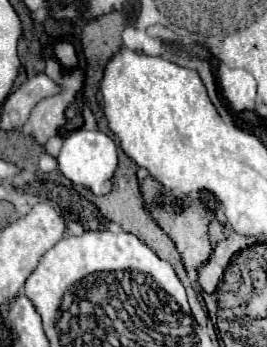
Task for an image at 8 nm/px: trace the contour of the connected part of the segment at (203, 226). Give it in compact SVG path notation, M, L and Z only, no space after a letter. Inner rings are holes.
M146 177L144 181L140 181L140 191L142 191L142 199L144 199L144 207L150 211L152 219L158 223L158 227L162 227L162 231L174 241L182 263L186 267L188 273L198 271L198 267L202 267L202 263L206 263L206 259L210 257L210 241L208 241L208 217L204 213L204 207L198 201L192 201L190 197L182 197L184 199L184 207L182 211L174 211L172 207L156 207L156 197L162 193L160 183L156 183L152 177Z

